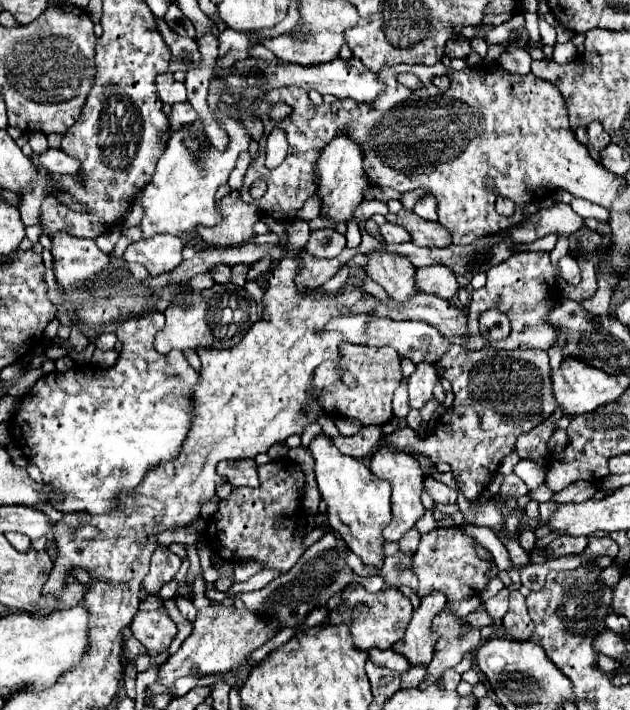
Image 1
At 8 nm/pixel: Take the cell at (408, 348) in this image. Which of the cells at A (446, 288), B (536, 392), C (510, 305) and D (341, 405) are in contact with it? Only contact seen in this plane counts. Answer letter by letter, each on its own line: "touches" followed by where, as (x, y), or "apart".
A: apart
B: touches (442, 355)
C: apart
D: touches (376, 346)

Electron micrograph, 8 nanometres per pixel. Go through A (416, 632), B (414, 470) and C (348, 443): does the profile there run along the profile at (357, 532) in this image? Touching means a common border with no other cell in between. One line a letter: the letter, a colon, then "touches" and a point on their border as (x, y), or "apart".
A: apart
B: touches (390, 499)
C: touches (342, 450)

